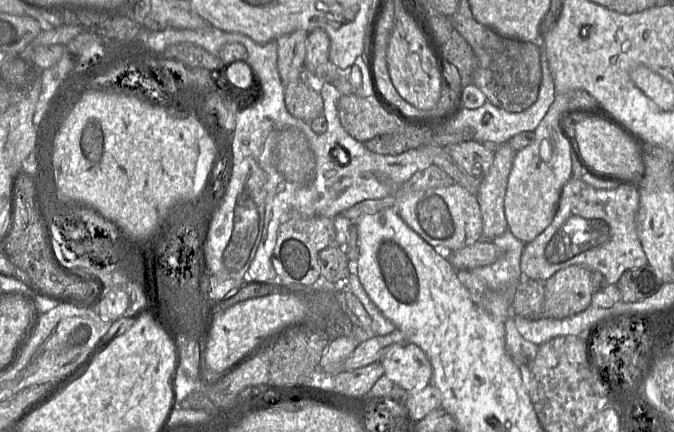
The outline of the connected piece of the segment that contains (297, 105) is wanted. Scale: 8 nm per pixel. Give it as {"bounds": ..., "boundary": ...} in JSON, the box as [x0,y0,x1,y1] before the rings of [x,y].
{"bounds":[285,72,323,123],"boundary":[[[306,72],[304,80],[285,86],[285,105],[291,115],[310,123],[323,115],[323,98],[319,93],[319,79]]]}

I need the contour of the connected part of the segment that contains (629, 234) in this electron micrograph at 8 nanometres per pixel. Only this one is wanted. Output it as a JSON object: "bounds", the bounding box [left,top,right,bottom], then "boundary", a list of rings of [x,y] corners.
{"bounds":[520,178,648,285],"boundary":[[[571,178],[561,191],[558,208],[550,225],[533,241],[524,245],[520,258],[522,278],[544,282],[561,269],[579,265],[590,271],[600,272],[608,284],[616,285],[625,271],[648,264],[637,233],[636,216],[639,204],[637,188],[616,185],[611,190],[596,189],[581,179]]]}

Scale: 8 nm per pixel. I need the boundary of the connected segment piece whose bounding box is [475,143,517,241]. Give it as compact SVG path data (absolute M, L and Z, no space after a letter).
M507 143L499 145L492 165L481 178L476 192L483 229L482 239L491 241L508 229L504 201L512 163L517 153Z

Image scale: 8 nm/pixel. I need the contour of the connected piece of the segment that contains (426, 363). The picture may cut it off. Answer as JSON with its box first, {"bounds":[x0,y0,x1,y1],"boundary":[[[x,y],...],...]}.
{"bounds":[380,343,431,393],"boundary":[[[413,343],[394,346],[380,362],[384,375],[409,393],[419,392],[431,383],[431,363],[426,353]]]}

